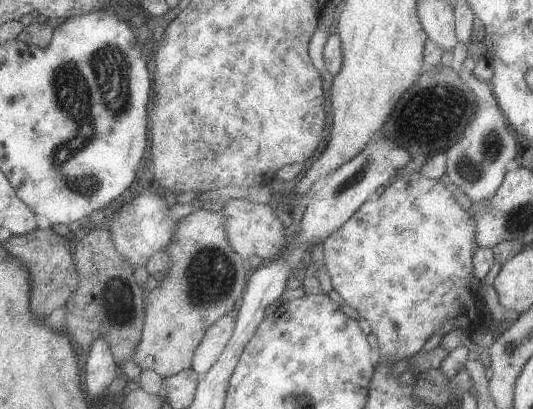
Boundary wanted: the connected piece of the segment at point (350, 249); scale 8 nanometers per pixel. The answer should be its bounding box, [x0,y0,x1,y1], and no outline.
[324,171,486,366]

